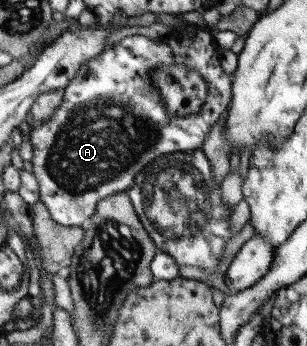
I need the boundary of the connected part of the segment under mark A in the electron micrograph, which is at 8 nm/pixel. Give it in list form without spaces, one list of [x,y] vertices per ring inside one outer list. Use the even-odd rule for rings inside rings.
[[[189,30],[182,34],[180,42],[156,41],[136,34],[126,36],[98,55],[84,60],[63,89],[63,96],[52,115],[28,131],[32,146],[31,173],[37,181],[39,200],[45,205],[50,219],[68,227],[83,225],[94,214],[98,201],[124,192],[132,185],[134,176],[159,155],[200,149],[209,129],[223,115],[231,96],[232,78],[220,67],[225,56],[227,54],[216,46],[207,31]],[[162,66],[184,66],[204,78],[204,103],[195,114],[167,114],[158,88],[150,83],[150,72],[156,72]]]

